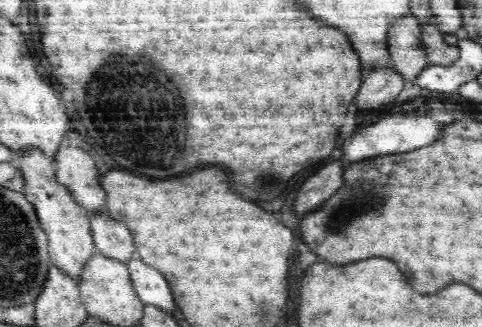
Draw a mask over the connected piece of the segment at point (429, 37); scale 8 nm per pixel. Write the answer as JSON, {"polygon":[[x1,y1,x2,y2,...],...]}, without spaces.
{"polygon":[[429,21,420,22,422,28,421,44,424,44,431,65,453,64,459,58,457,45,451,46,443,41,443,33]]}

